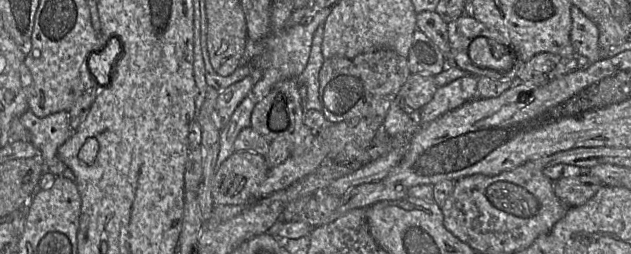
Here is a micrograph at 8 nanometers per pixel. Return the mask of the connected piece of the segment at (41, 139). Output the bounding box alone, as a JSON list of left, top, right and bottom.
[19,109,73,176]

